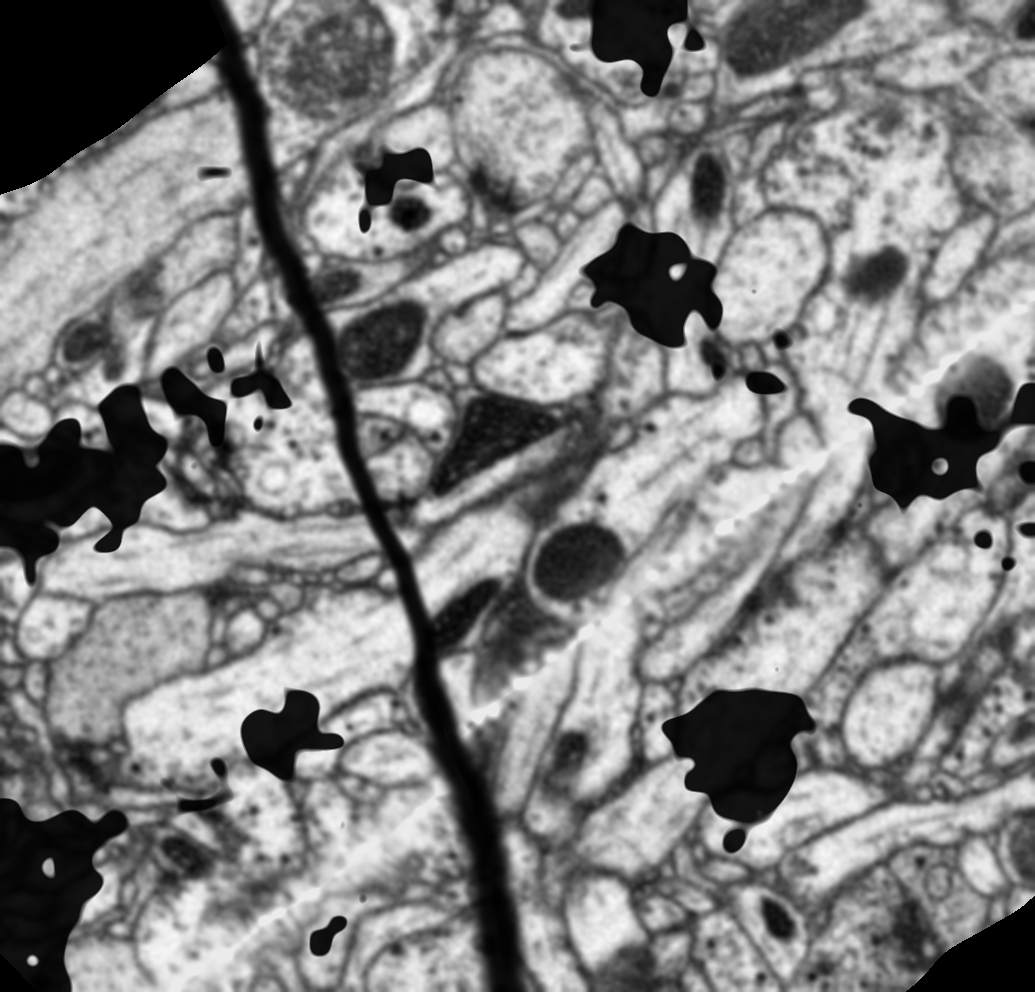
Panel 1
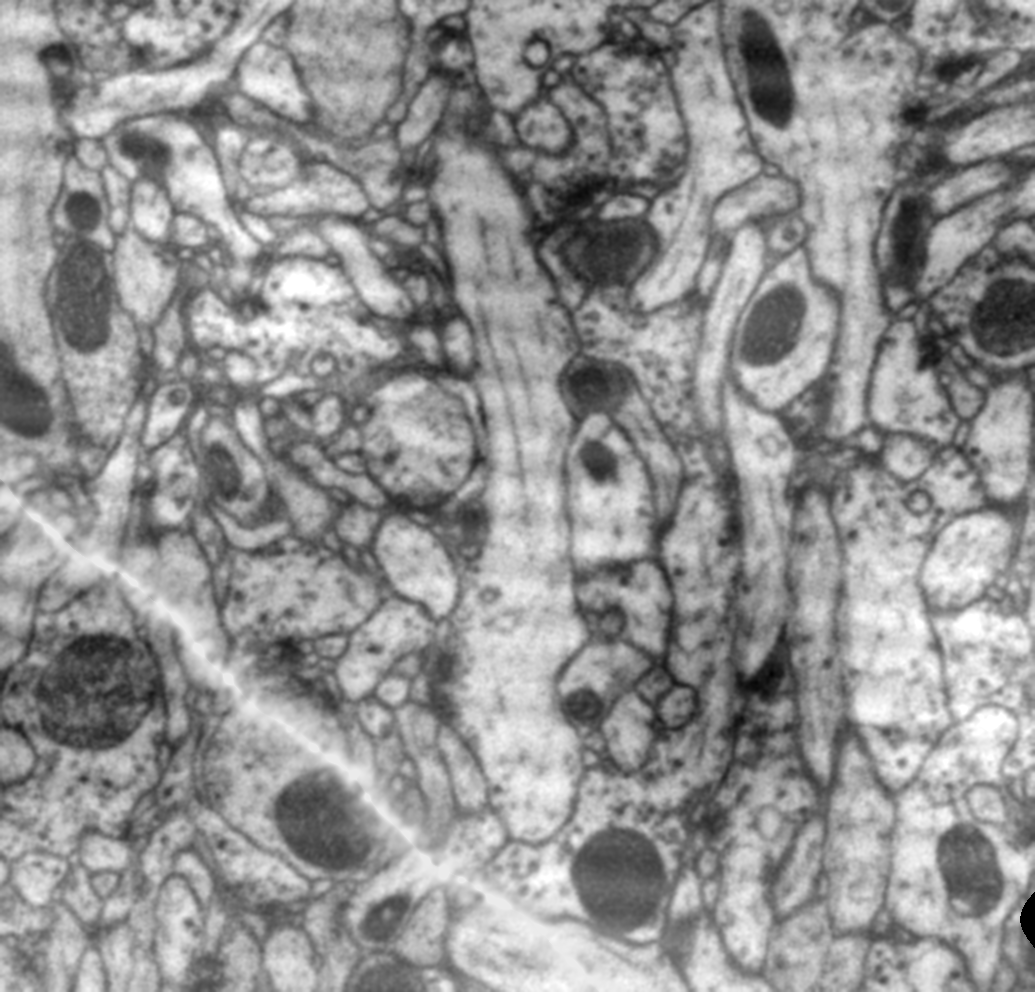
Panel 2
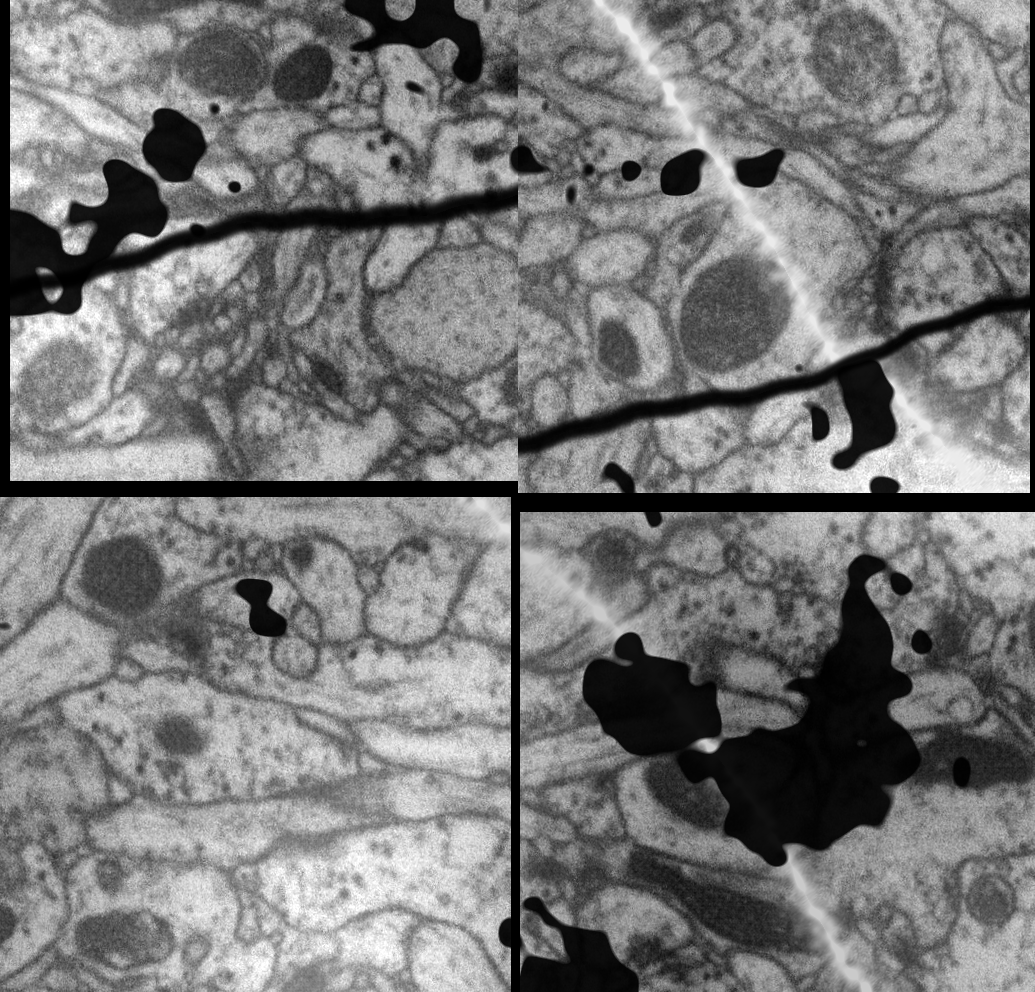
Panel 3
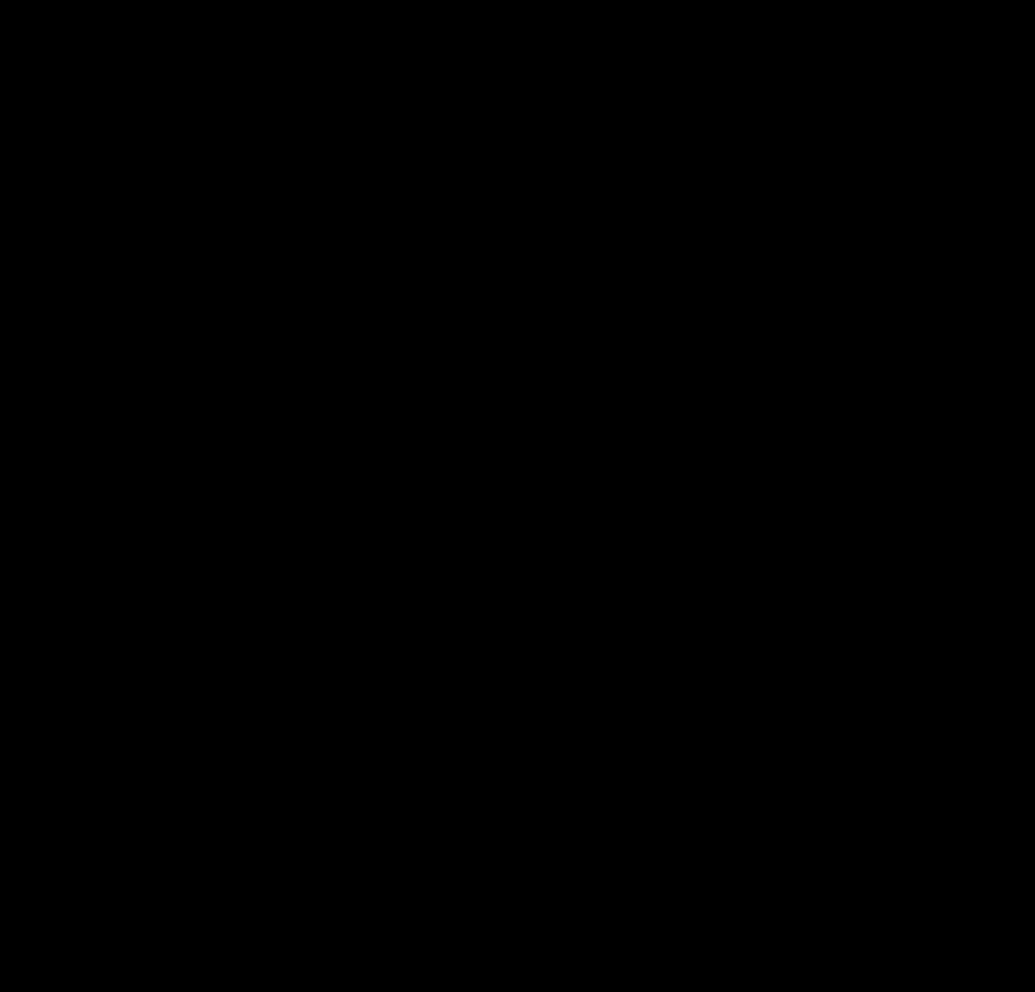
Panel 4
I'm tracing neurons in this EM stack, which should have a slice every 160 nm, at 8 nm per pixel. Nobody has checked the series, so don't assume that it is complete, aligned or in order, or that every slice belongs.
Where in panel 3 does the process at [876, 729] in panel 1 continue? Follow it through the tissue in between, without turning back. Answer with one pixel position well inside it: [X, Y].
[451, 970]

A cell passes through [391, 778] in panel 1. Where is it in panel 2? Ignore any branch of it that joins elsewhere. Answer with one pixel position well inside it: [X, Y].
[542, 126]

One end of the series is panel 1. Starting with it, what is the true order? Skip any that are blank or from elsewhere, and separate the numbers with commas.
1, 2, 3

